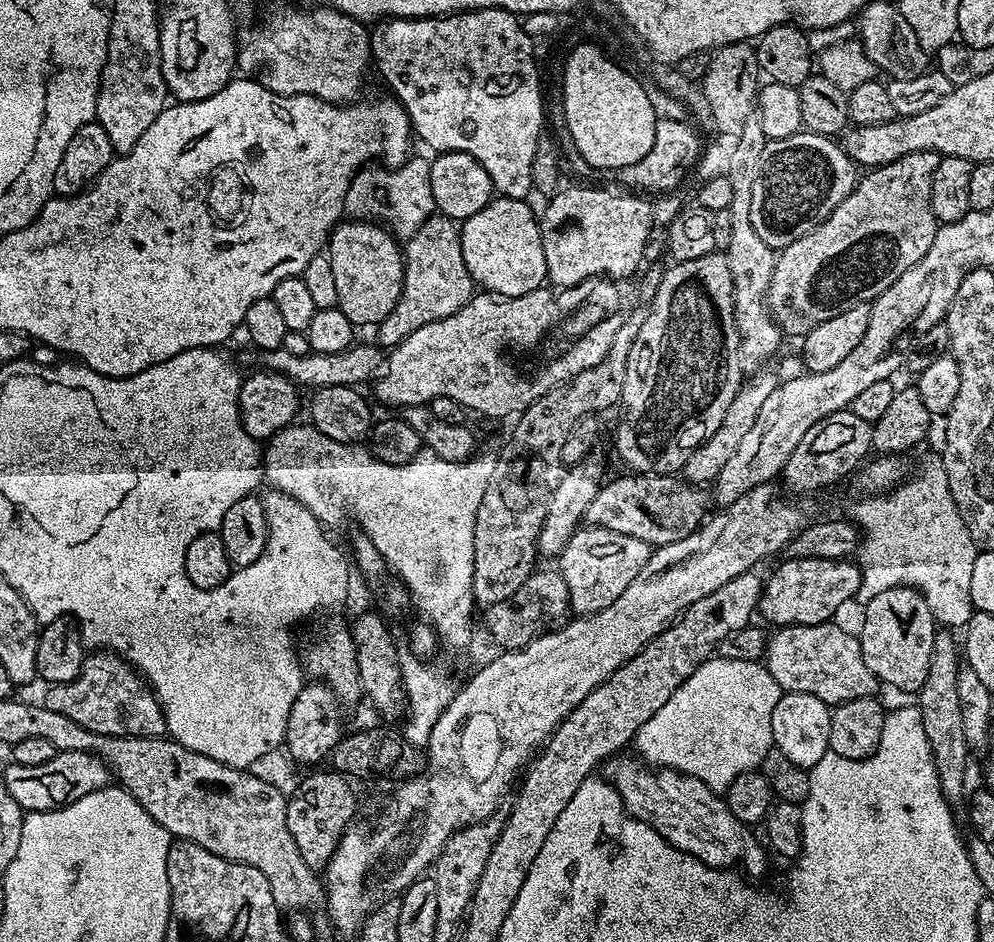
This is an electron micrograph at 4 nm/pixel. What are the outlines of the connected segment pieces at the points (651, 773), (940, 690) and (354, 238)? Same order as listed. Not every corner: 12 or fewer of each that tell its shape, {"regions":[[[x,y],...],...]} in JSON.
{"regions":[[[616,754],[602,776],[635,820],[710,868],[768,860],[723,795]],[[937,631],[917,693],[939,786],[949,805],[966,798],[960,646]],[[379,223],[330,237],[336,307],[375,326],[398,306],[404,253]]]}

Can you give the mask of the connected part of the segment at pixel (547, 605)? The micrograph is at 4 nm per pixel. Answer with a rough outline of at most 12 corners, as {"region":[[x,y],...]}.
{"region":[[536,570],[483,614],[511,650],[555,629],[569,612],[559,571]]}

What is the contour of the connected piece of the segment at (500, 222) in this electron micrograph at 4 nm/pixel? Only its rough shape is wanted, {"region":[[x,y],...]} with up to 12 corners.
{"region":[[500,196],[460,224],[462,258],[485,292],[545,283],[540,221]]}

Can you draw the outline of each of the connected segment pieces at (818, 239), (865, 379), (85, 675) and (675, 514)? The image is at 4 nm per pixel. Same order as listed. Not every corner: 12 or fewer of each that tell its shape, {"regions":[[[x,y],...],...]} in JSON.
{"regions":[[[939,152],[865,171],[779,249],[781,333],[874,301],[938,227]],[[885,375],[779,383],[714,481],[732,505],[783,473],[807,430]],[[123,656],[85,659],[45,708],[103,736],[165,735],[155,692]],[[675,475],[609,479],[589,525],[678,542],[705,523],[705,489]]]}

